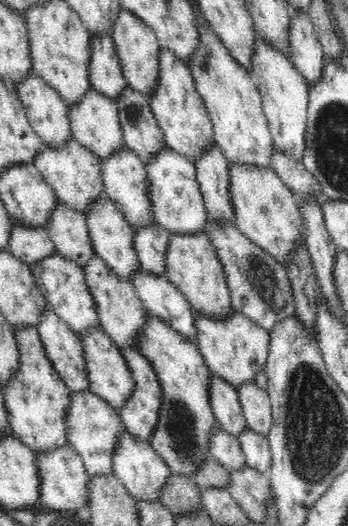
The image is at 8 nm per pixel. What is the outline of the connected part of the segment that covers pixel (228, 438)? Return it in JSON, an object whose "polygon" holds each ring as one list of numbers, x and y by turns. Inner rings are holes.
{"polygon":[[220,426,213,430,209,443,211,443,209,446,211,456,228,471,245,470,248,467,245,453,239,445,239,439]]}

